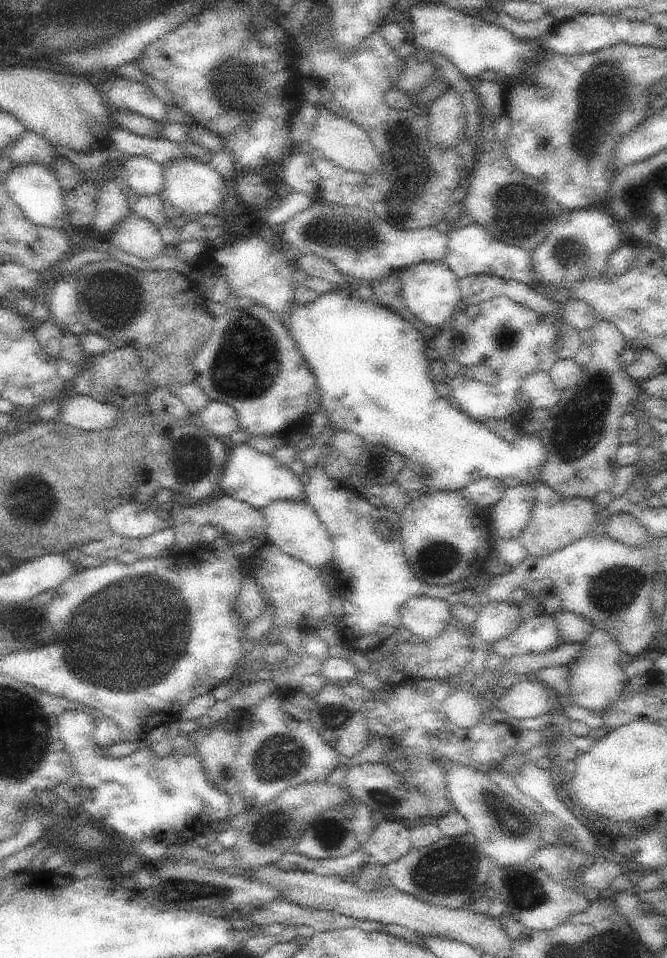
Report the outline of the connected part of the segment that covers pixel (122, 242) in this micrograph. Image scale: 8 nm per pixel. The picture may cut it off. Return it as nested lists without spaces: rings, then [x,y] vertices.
[[[134,210],[130,211],[111,235],[104,239],[127,254],[146,260],[164,255],[166,250],[159,228],[149,218],[143,217]]]

